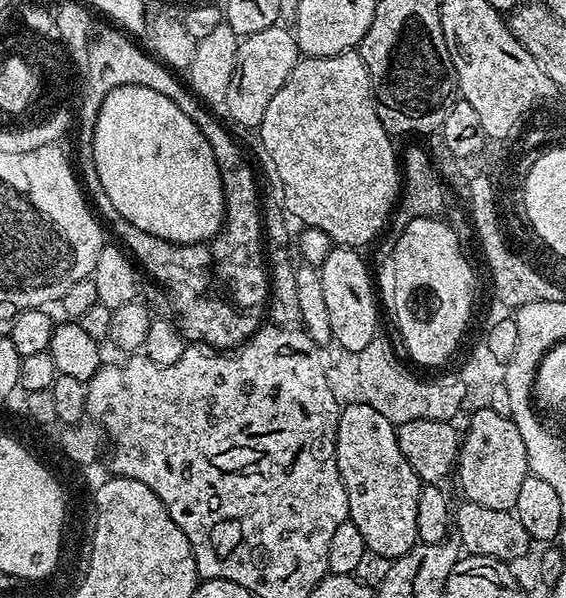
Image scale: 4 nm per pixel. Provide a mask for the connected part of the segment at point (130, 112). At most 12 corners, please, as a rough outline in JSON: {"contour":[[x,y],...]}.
{"contour":[[118,86],[92,135],[98,186],[154,240],[226,219],[208,140],[168,96]]}

